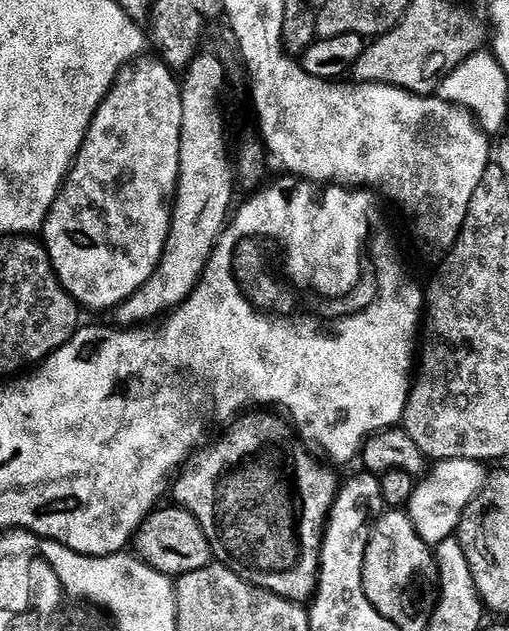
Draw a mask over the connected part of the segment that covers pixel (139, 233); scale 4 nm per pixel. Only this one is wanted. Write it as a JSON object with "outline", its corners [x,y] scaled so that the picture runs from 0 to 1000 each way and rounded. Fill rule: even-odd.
{"outline":[[[279,89],[238,113],[230,128],[222,132],[210,154],[198,162],[198,170],[191,173],[191,181],[183,185],[183,193],[175,200],[175,208],[167,217],[167,225],[151,244],[151,255],[145,257],[141,269],[136,271],[134,282],[120,298],[120,307],[108,317],[100,330],[96,345],[86,355],[84,388],[96,399],[96,410],[124,450],[124,456],[161,487],[177,485],[183,491],[214,491],[236,488],[253,472],[265,469],[285,450],[289,450],[308,422],[324,407],[324,399],[332,387],[334,371],[340,366],[344,350],[344,315],[348,312],[348,295],[356,285],[356,211],[360,209],[360,152],[356,151],[356,130],[346,124],[342,113],[314,90],[291,92]]]}

